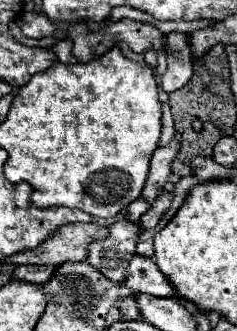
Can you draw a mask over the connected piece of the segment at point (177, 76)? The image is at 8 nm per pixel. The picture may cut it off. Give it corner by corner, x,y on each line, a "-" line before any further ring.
177,31
169,33
167,43
171,53
167,55
167,71
161,77
161,89
165,93
173,93
185,87
185,83
189,83
193,75
193,63
189,57
187,37
183,33
177,33

